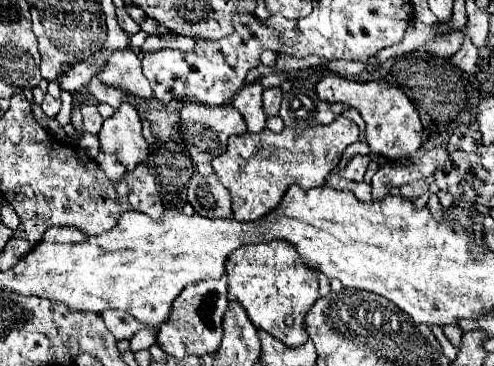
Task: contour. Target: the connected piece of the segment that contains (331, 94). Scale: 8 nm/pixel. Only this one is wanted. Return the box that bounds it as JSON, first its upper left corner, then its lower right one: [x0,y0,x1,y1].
[317,74,423,160]

